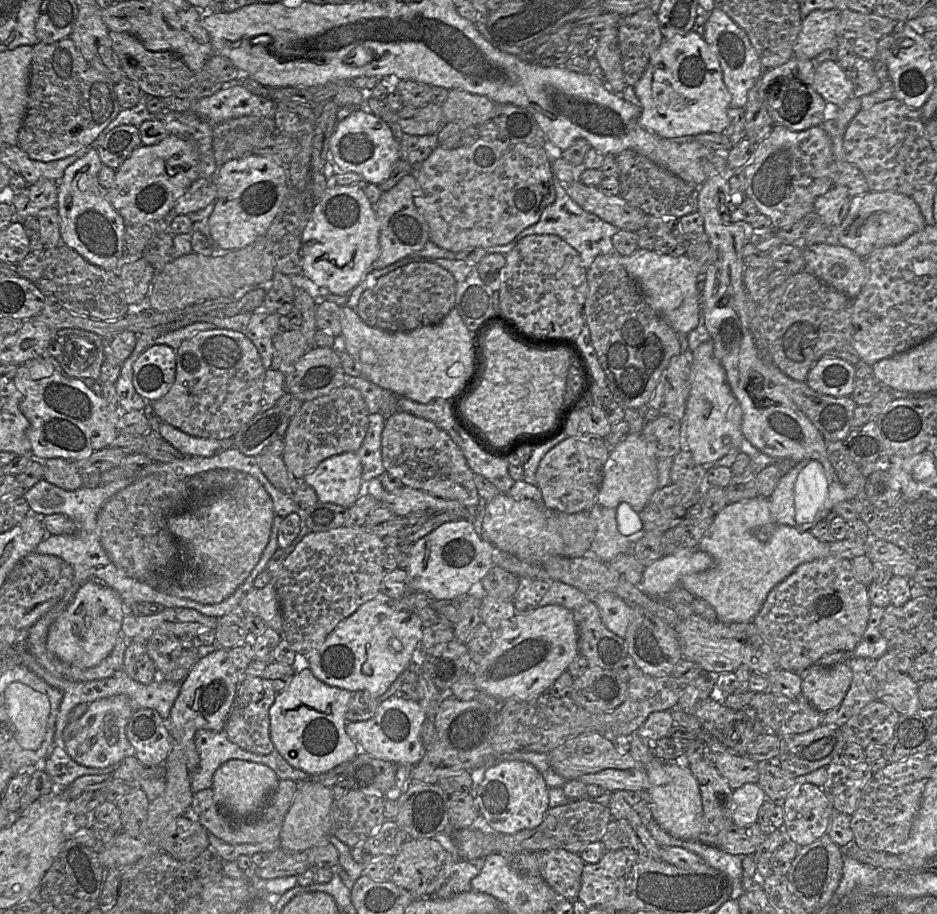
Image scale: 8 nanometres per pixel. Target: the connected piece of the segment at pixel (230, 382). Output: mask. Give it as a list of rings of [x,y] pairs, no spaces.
[[[214,328],[184,340],[176,350],[176,375],[169,391],[152,402],[160,422],[200,438],[231,439],[260,412],[265,371],[257,348],[242,332]]]

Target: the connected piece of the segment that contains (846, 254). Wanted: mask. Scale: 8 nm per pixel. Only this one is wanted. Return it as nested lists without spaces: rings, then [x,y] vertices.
[[[802,245],[806,270],[818,279],[855,299],[869,279],[865,260],[842,245]]]

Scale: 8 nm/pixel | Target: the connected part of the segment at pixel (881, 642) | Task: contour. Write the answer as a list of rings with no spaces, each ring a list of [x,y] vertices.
[[[870,605],[867,627],[860,642],[852,651],[852,656],[878,659],[889,650],[889,643],[879,630],[885,608]]]

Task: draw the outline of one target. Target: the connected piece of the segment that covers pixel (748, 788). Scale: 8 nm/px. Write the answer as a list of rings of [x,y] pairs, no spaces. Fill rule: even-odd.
[[[746,783],[733,790],[732,800],[733,823],[743,827],[757,821],[759,809],[767,799],[758,783]]]

